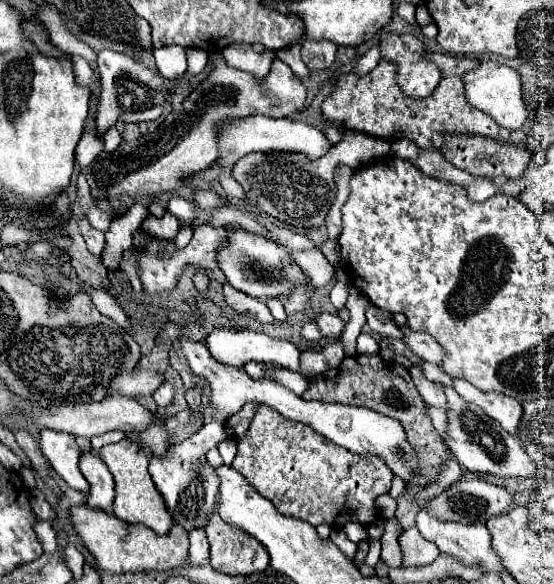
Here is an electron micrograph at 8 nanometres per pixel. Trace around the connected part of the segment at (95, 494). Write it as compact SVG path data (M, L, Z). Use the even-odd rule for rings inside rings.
M87 451L87 453L81 453L79 469L91 485L87 505L111 513L115 491L113 491L113 477L111 477L107 465L101 463L99 455L95 455L93 451Z

